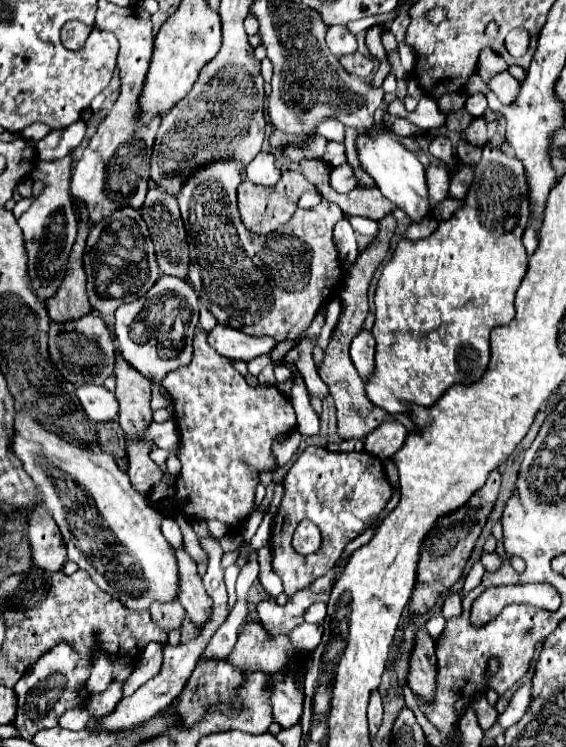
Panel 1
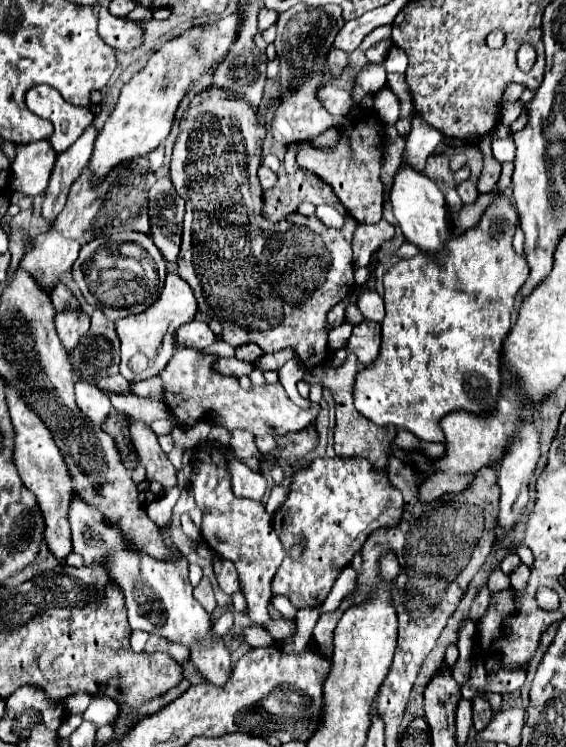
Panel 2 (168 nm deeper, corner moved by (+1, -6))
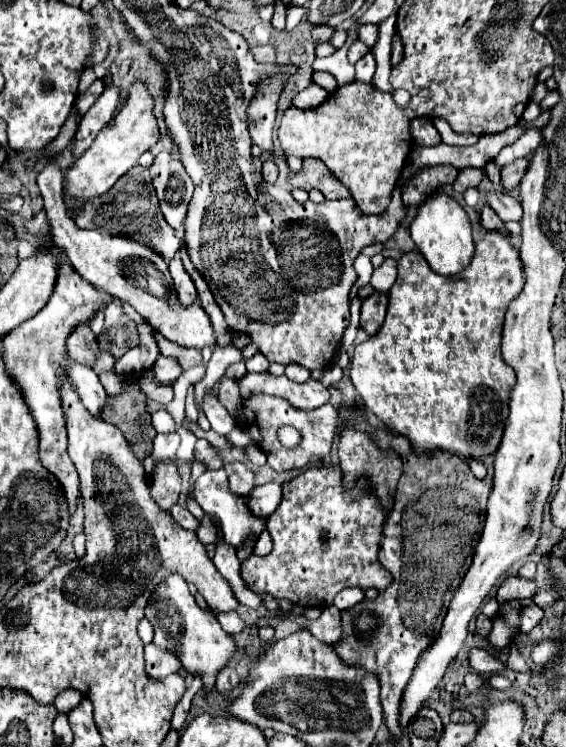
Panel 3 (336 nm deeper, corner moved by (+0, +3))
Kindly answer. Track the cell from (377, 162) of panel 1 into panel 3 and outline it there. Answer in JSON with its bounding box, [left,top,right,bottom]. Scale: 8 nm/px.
[410,194,474,276]

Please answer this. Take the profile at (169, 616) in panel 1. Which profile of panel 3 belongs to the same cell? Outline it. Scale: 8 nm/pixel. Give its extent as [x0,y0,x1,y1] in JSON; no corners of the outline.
[144,642,180,680]

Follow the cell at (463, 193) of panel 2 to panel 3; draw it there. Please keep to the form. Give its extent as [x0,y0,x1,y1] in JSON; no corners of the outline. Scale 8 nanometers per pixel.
[486,192,522,222]

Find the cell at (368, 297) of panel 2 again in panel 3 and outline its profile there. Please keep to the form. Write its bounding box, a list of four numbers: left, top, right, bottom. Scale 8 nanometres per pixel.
[370,258,396,292]

